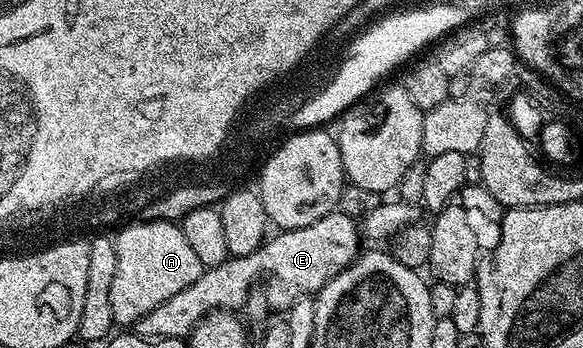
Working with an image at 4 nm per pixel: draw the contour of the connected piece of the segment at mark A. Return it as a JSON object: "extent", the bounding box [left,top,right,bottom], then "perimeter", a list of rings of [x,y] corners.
{"extent":[110,221,206,327],"perimeter":[[[170,221],[126,224],[115,234],[114,240],[118,268],[114,270],[114,284],[110,287],[110,308],[120,327],[135,326],[146,311],[154,311],[158,303],[166,303],[166,299],[178,295],[178,291],[186,291],[206,268],[198,255],[194,255],[190,243],[186,243],[179,224]]]}

